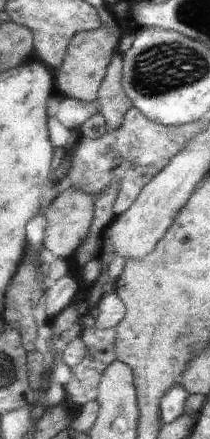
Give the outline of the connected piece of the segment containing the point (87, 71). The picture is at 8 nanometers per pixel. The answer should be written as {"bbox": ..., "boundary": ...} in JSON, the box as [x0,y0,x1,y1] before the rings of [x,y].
{"bbox":[54,22,124,103],"boundary":[[[117,22],[101,23],[93,31],[76,33],[69,41],[63,58],[63,63],[54,72],[55,83],[60,94],[73,99],[81,99],[91,103],[96,99],[102,79],[105,77],[107,66],[118,49],[119,40],[124,33]]]}

